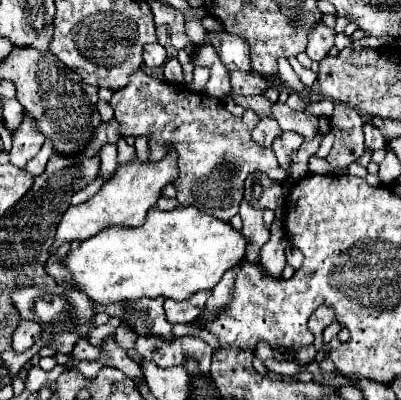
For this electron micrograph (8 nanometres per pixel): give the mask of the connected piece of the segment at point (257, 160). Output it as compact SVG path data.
M144 71L132 75L130 85L112 95L110 105L122 135L150 135L150 155L154 161L164 157L164 145L176 147L180 175L174 185L180 205L194 205L210 217L230 221L238 213L248 173L264 171L276 181L286 177L272 149L264 149L252 141L250 133L260 119L250 109L242 117L236 117L226 111L222 101L204 93L192 93L184 85L164 83Z

